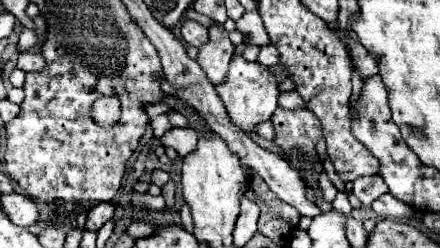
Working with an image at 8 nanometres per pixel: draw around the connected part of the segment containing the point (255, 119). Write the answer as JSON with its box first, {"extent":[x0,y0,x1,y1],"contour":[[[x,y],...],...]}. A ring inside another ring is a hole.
{"extent":[216,55,280,131],"contour":[[[242,55],[232,57],[228,79],[224,85],[218,85],[216,89],[220,93],[220,99],[226,105],[228,117],[232,119],[232,123],[242,127],[244,131],[254,131],[256,123],[268,121],[272,117],[272,113],[276,111],[278,97],[280,97],[280,87],[278,87],[276,75],[266,65],[262,65],[258,61],[246,61]]]}

